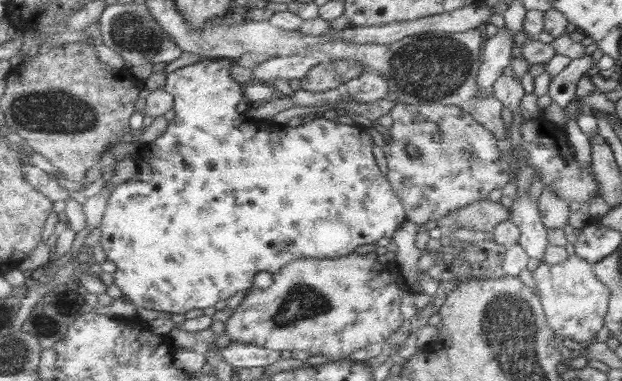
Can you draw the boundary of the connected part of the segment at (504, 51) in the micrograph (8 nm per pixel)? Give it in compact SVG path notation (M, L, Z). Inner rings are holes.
M505 26L484 44L481 57L483 63L477 76L479 95L484 99L494 94L494 85L513 60L513 35Z

